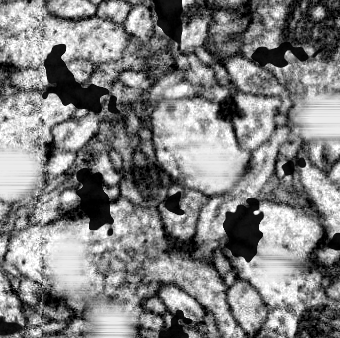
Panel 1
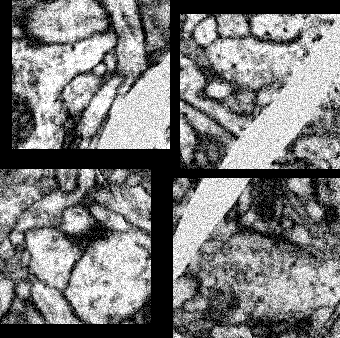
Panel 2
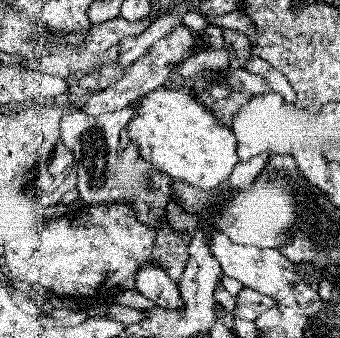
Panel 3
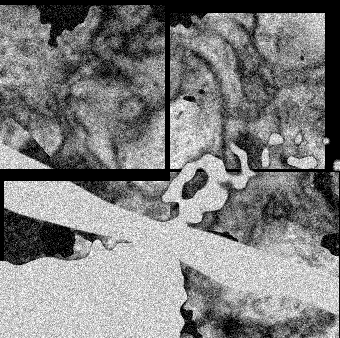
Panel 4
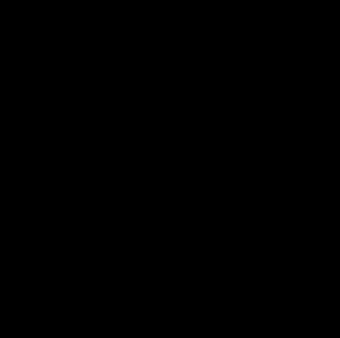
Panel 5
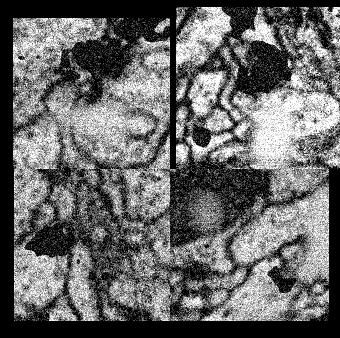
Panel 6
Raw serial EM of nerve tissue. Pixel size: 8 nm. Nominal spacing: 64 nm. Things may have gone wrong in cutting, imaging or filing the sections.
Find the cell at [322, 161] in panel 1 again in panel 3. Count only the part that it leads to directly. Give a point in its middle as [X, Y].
[332, 151]

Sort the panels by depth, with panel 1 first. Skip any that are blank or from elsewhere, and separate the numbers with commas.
1, 2, 3, 4, 6

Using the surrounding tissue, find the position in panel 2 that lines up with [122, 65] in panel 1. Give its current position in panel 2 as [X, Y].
[218, 82]

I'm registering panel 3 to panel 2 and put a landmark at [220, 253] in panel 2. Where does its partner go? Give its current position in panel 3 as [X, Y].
[124, 252]

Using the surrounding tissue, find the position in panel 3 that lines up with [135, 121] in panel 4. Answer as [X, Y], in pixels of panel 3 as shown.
[213, 115]

